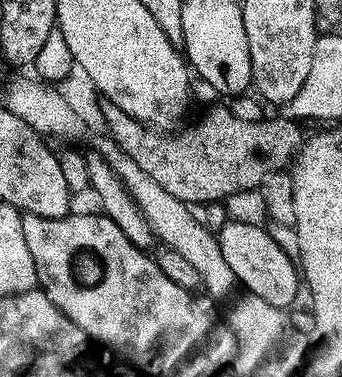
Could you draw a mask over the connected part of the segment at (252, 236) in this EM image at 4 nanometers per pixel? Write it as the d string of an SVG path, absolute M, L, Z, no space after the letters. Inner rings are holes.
M231 220L217 232L219 244L225 261L229 262L246 291L269 302L270 306L290 309L290 304L301 292L301 272L296 261L262 228L259 224L250 224L247 220Z

